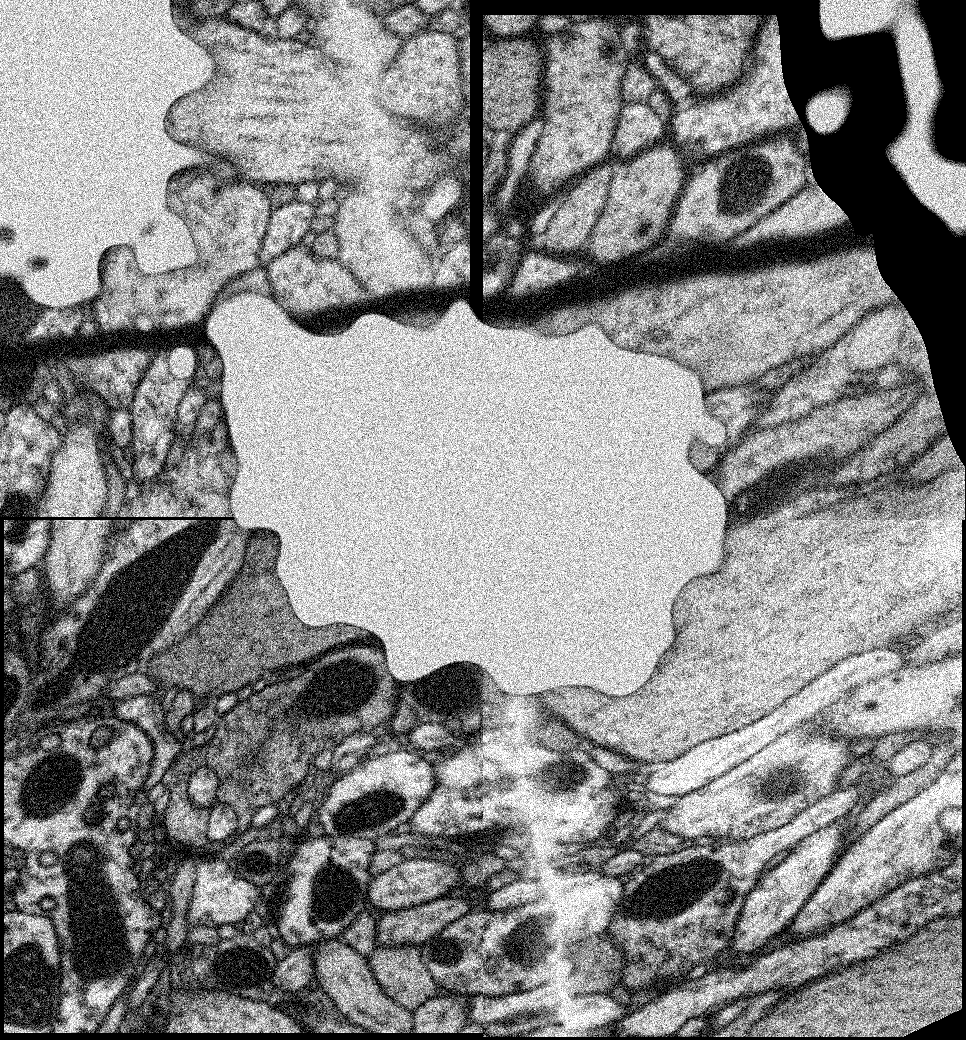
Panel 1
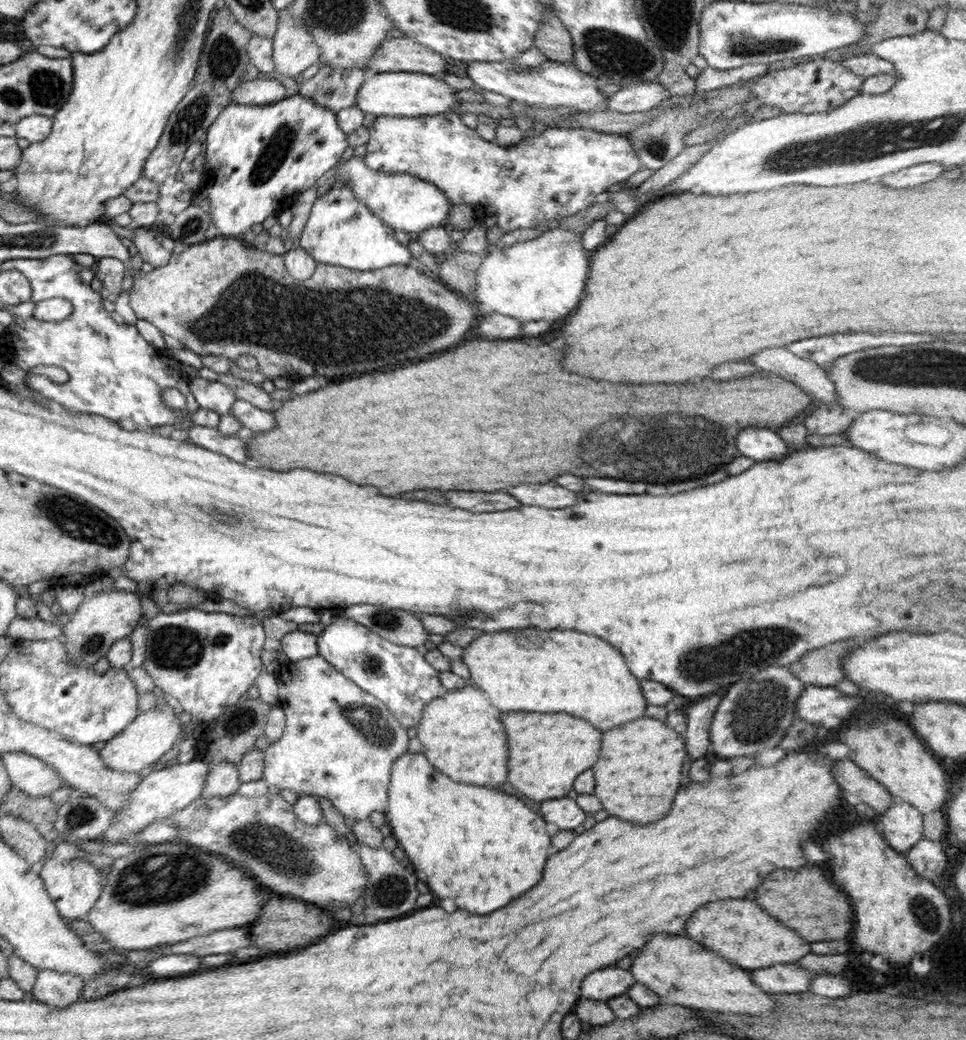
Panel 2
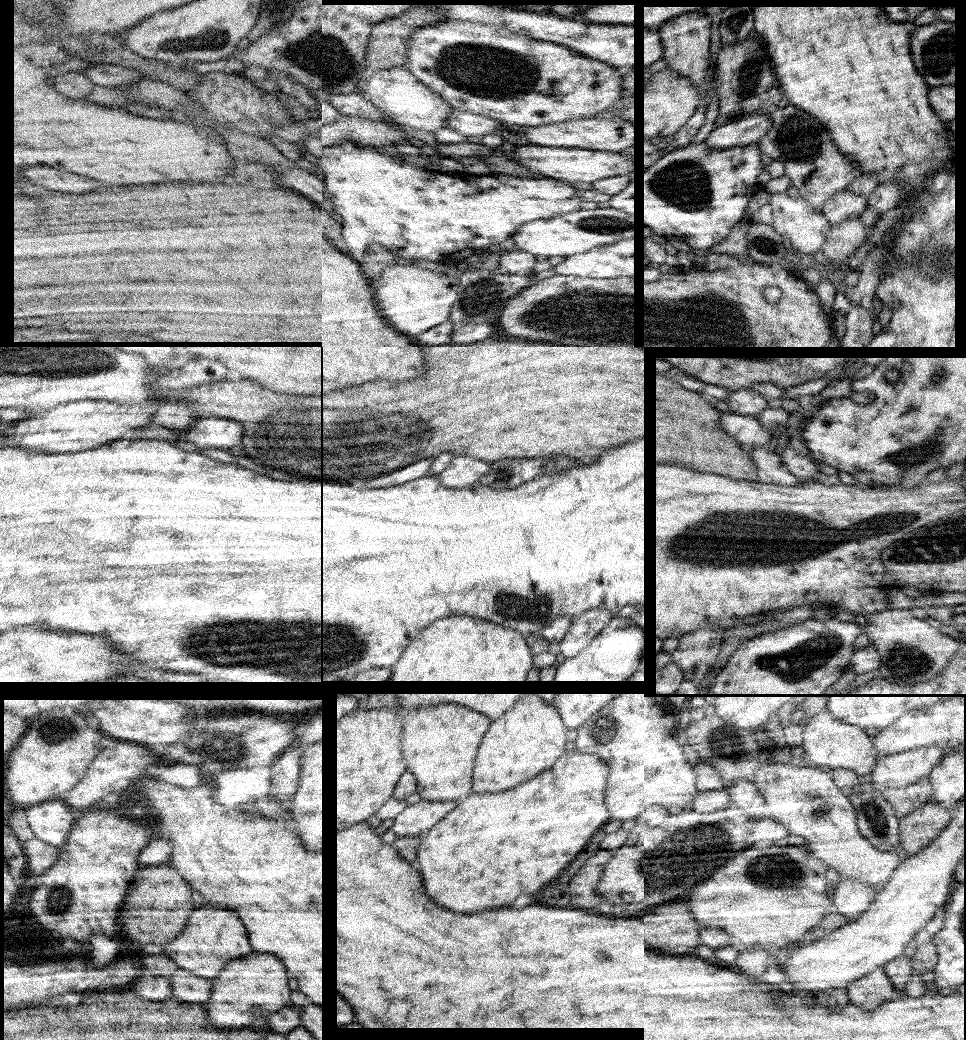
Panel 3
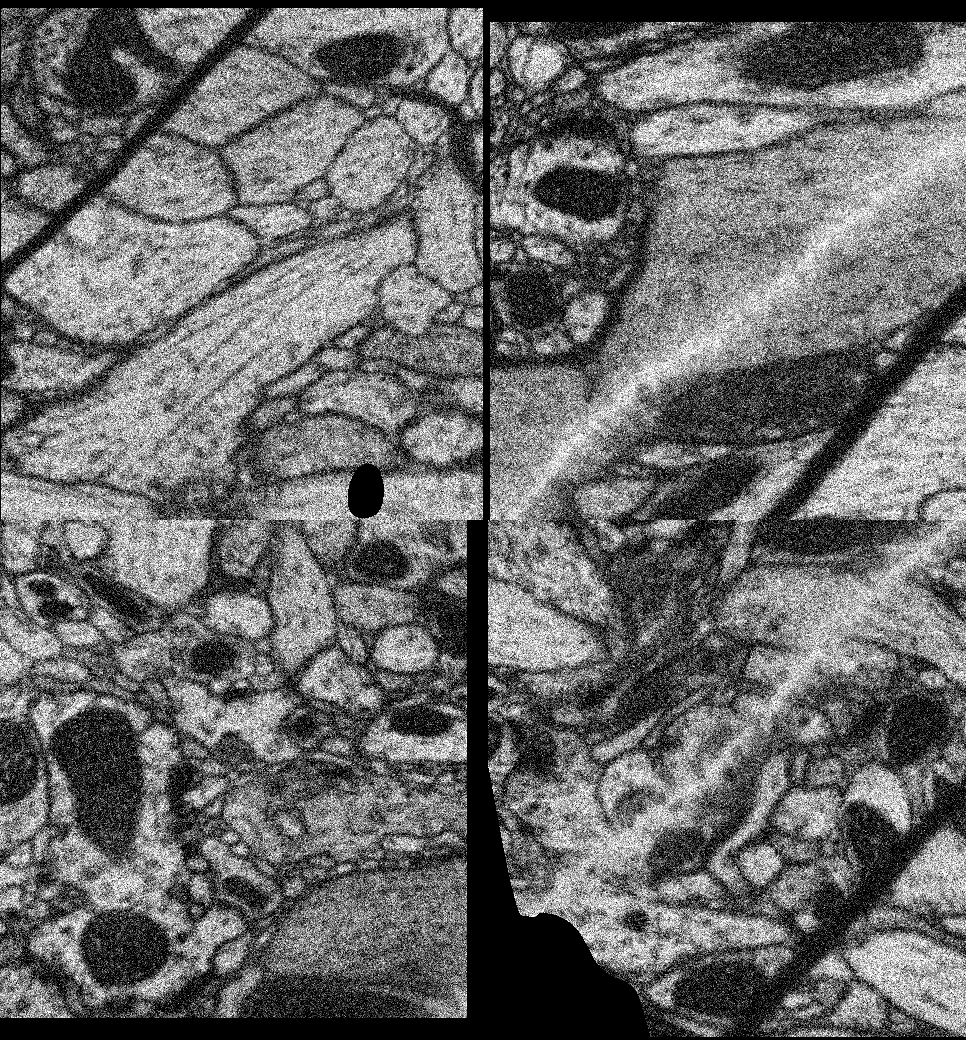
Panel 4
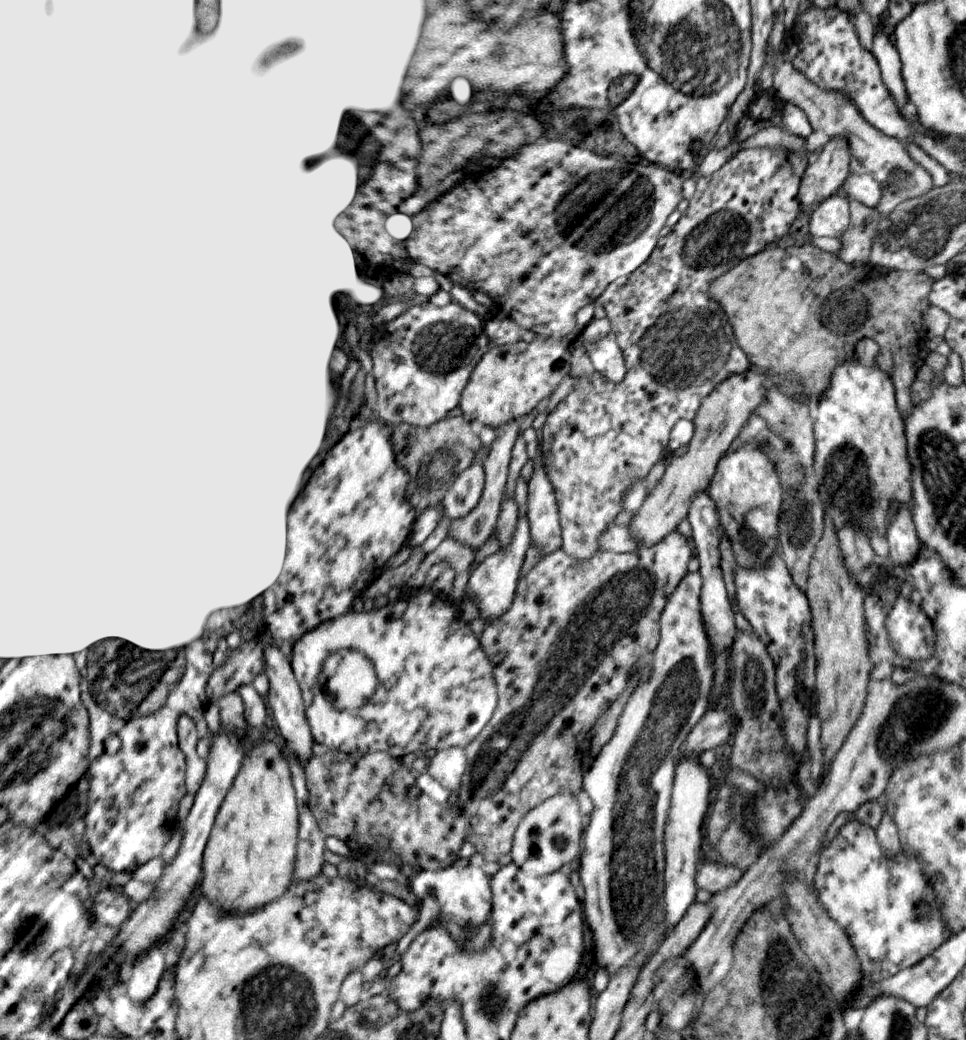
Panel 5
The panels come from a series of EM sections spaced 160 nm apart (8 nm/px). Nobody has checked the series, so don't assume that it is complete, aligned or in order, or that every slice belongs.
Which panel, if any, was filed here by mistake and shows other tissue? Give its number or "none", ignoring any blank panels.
5

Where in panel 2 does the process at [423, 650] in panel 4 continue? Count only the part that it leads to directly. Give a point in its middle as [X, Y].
[398, 93]

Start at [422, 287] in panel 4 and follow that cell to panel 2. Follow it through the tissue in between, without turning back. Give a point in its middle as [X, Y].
[687, 975]

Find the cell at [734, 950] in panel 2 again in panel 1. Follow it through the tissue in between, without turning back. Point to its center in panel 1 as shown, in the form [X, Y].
[423, 82]

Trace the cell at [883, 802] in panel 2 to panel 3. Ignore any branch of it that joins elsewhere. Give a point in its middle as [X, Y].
[119, 765]

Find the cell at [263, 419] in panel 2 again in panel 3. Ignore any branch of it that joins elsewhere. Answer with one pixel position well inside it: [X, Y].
[747, 429]

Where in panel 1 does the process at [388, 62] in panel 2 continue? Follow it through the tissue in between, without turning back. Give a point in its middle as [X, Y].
[416, 925]

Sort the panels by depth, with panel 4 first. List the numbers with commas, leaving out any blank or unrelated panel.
4, 1, 3, 2

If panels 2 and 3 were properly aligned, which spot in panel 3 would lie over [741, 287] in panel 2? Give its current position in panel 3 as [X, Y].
[228, 291]

